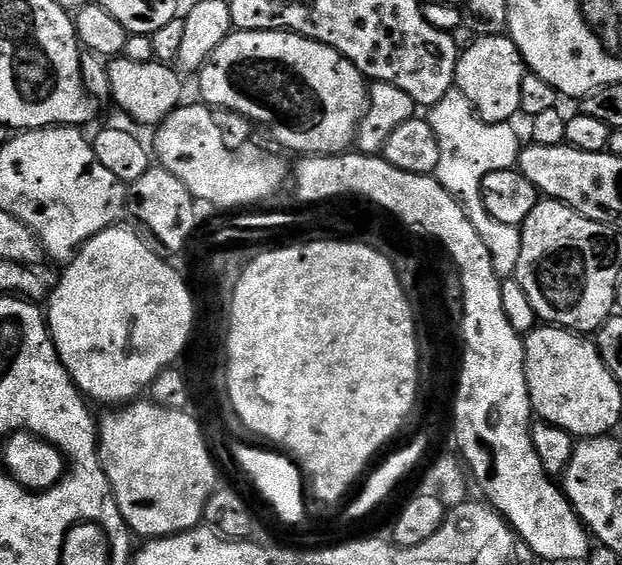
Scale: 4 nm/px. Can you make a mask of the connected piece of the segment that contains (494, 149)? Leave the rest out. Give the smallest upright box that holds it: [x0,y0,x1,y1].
[428,95,522,279]

